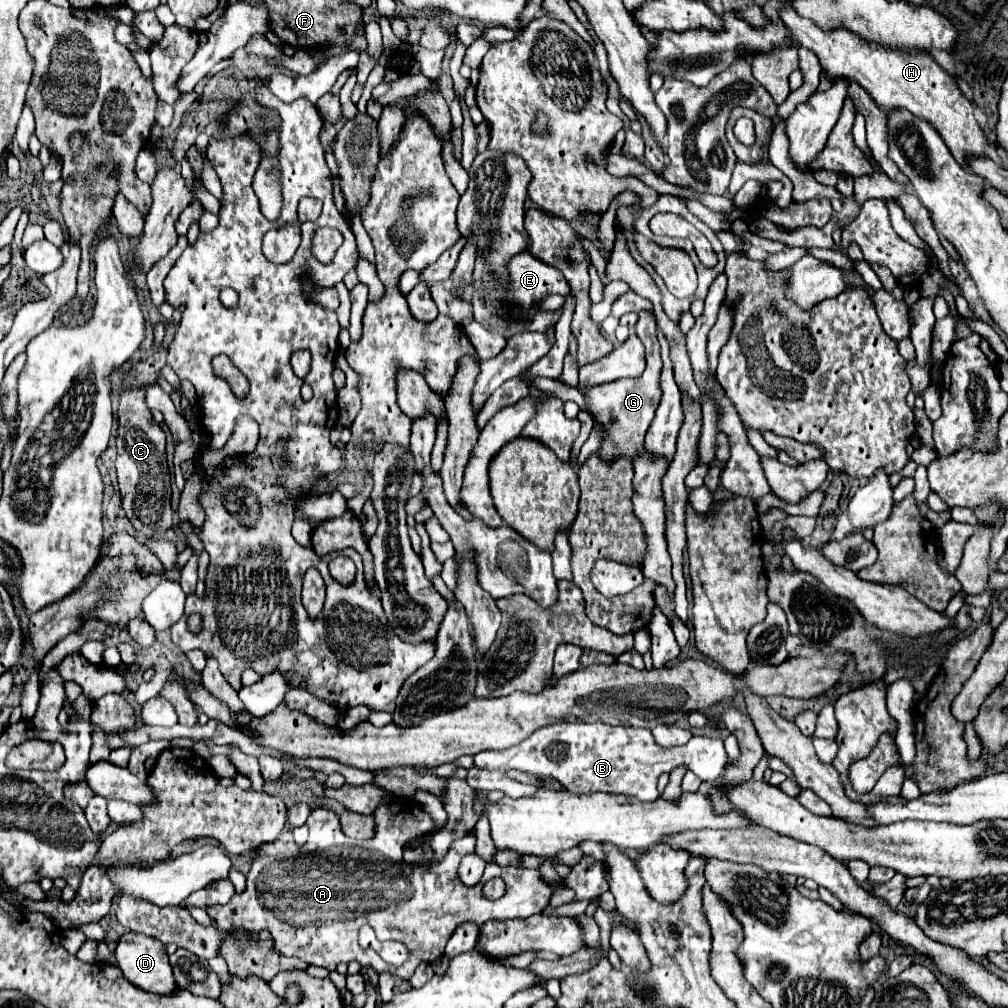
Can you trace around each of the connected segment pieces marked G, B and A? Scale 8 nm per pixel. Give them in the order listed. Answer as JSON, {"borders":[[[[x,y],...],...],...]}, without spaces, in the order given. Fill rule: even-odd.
{"borders":[[[[647,312],[639,314],[635,334],[641,338],[641,342],[645,346],[645,352],[647,352],[647,368],[639,378],[615,380],[611,384],[583,388],[583,386],[579,386],[577,360],[569,352],[565,356],[565,368],[563,368],[563,374],[561,374],[561,380],[565,384],[577,388],[585,396],[585,404],[587,404],[585,410],[593,416],[593,422],[605,430],[607,436],[603,438],[603,446],[597,450],[597,454],[607,464],[615,462],[617,458],[633,460],[643,452],[643,438],[645,438],[645,432],[647,432],[651,420],[655,418],[659,398],[661,398],[661,390],[659,390],[661,356],[659,356],[659,342],[657,342],[657,336],[655,336],[655,318],[653,318],[653,314],[647,314]]],[[[603,722],[549,724],[535,730],[529,738],[507,750],[485,750],[483,754],[475,754],[477,768],[499,772],[515,768],[535,776],[555,778],[573,794],[609,792],[633,796],[641,802],[653,802],[659,798],[657,778],[663,772],[671,772],[677,766],[685,766],[701,782],[713,782],[721,776],[727,763],[724,742],[719,738],[693,736],[685,746],[661,748],[653,742],[653,734],[647,728],[609,726]]],[[[395,800],[383,806],[383,810],[375,810],[375,824],[375,838],[371,842],[355,842],[347,838],[343,830],[339,830],[339,818],[331,810],[313,812],[309,824],[309,846],[303,846],[299,850],[293,840],[281,840],[261,846],[247,876],[247,890],[243,894],[235,894],[229,904],[217,906],[217,912],[209,912],[209,916],[217,922],[217,928],[221,932],[231,930],[231,926],[243,926],[247,928],[247,932],[253,934],[267,928],[275,940],[275,950],[285,956],[301,958],[313,966],[335,970],[339,962],[349,964],[351,960],[355,960],[361,966],[371,966],[377,972],[397,972],[397,968],[383,962],[373,948],[359,946],[357,934],[363,924],[369,924],[375,930],[377,940],[401,940],[411,954],[411,962],[433,962],[443,956],[447,940],[463,922],[475,922],[477,928],[481,928],[491,918],[529,918],[533,914],[541,914],[549,906],[549,900],[555,892],[555,888],[541,876],[539,870],[521,870],[515,866],[499,867],[493,863],[488,864],[488,870],[485,870],[480,883],[473,888],[461,884],[461,880],[457,878],[457,868],[461,858],[475,848],[473,834],[455,840],[441,862],[433,862],[429,866],[407,864],[403,860],[403,850],[415,838],[431,834],[431,828],[435,828],[433,818],[411,800],[401,800],[401,804]],[[498,876],[507,881],[507,892],[499,900],[487,900],[481,891],[484,881]]]]}

